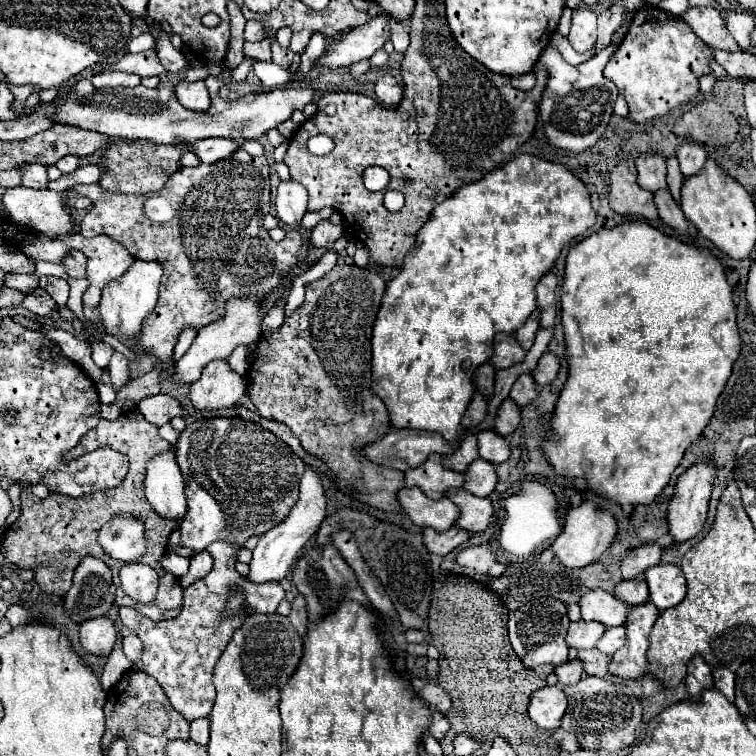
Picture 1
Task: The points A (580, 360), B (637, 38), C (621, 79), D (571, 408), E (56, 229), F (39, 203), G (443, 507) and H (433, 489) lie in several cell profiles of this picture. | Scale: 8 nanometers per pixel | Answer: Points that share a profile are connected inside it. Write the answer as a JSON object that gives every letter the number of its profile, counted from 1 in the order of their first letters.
{"A":1,"B":2,"C":2,"D":1,"E":3,"F":3,"G":4,"H":5}

